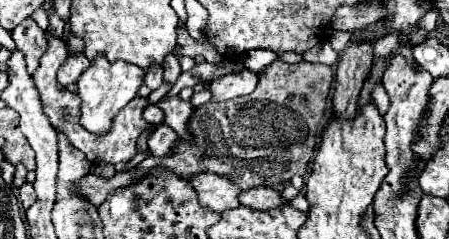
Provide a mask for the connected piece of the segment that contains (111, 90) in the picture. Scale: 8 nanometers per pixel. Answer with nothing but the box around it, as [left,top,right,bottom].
[77,56,143,134]

